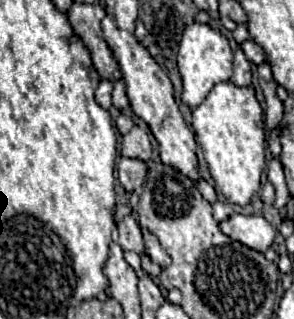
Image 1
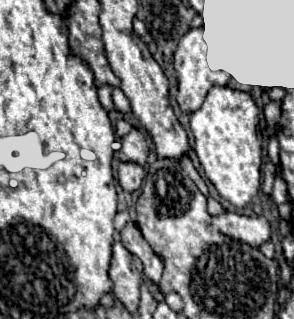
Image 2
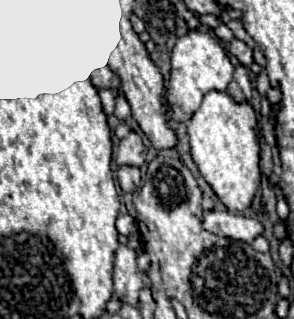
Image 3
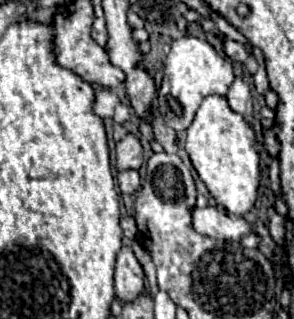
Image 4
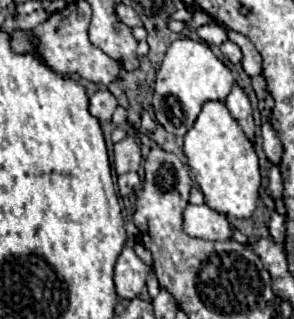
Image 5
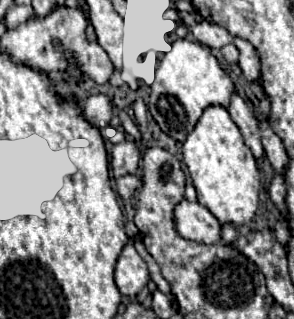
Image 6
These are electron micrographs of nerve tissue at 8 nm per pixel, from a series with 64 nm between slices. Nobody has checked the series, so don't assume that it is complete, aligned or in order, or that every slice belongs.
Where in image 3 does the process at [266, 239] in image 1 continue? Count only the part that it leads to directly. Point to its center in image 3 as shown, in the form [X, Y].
[222, 223]

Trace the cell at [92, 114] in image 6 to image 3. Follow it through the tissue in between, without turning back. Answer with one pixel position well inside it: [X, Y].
[107, 95]

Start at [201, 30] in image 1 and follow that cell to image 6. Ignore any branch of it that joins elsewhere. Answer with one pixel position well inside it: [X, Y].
[189, 79]

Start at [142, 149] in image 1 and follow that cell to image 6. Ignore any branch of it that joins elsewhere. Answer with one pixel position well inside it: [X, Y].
[125, 161]

